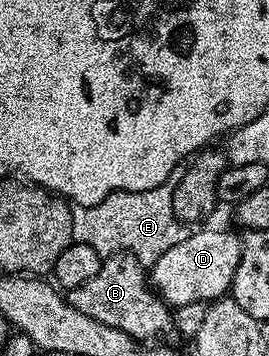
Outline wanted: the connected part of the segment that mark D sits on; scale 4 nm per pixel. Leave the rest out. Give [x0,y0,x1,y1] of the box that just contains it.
[149,230,243,308]

